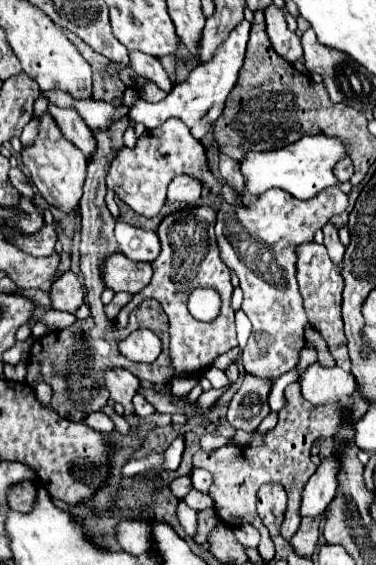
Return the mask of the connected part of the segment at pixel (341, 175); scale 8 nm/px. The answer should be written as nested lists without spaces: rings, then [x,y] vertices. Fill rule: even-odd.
[[[347,157],[345,161],[339,161],[339,163],[333,167],[333,173],[335,173],[337,181],[341,181],[341,183],[349,181],[349,179],[351,179],[351,175],[353,175],[353,165],[351,165],[349,157]]]

